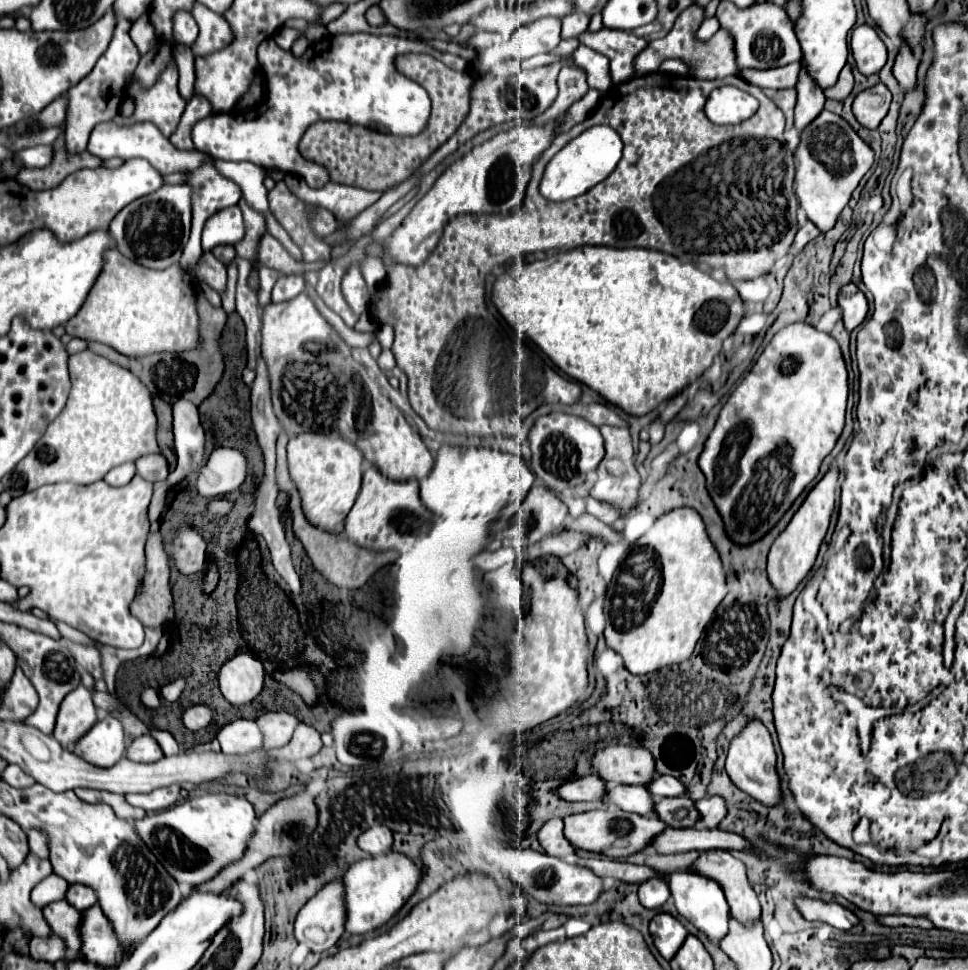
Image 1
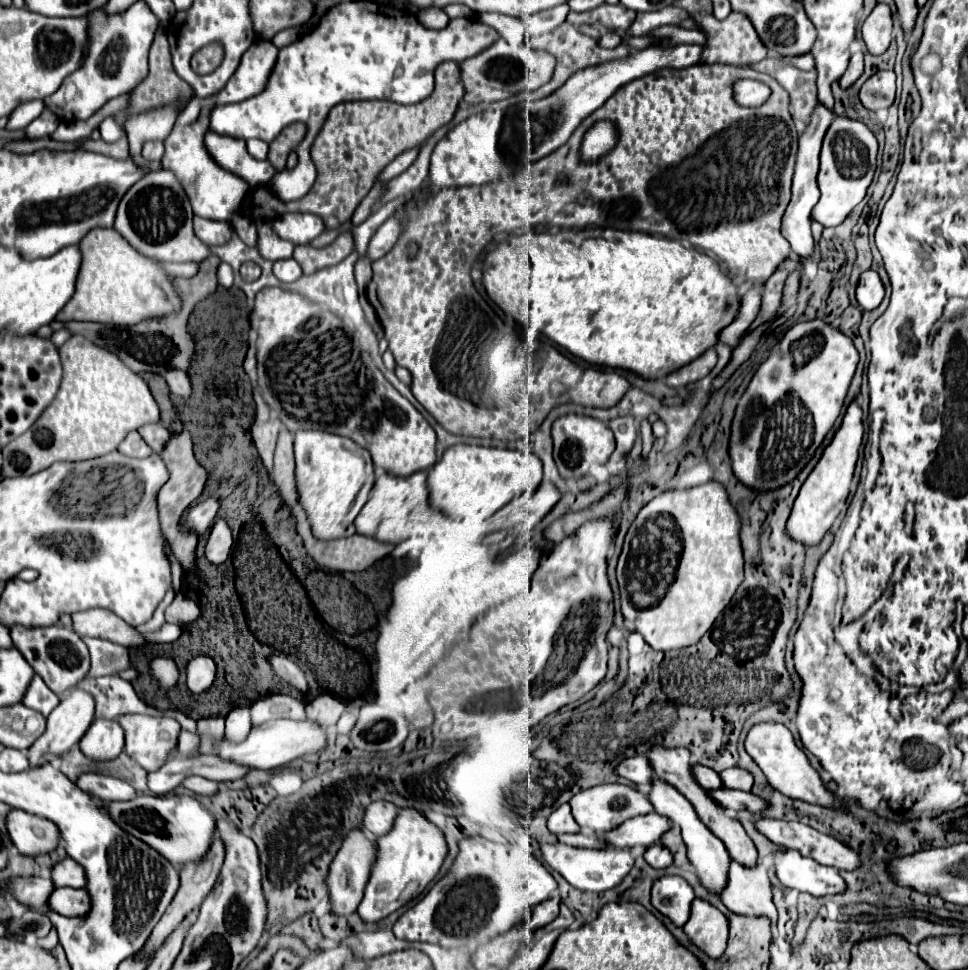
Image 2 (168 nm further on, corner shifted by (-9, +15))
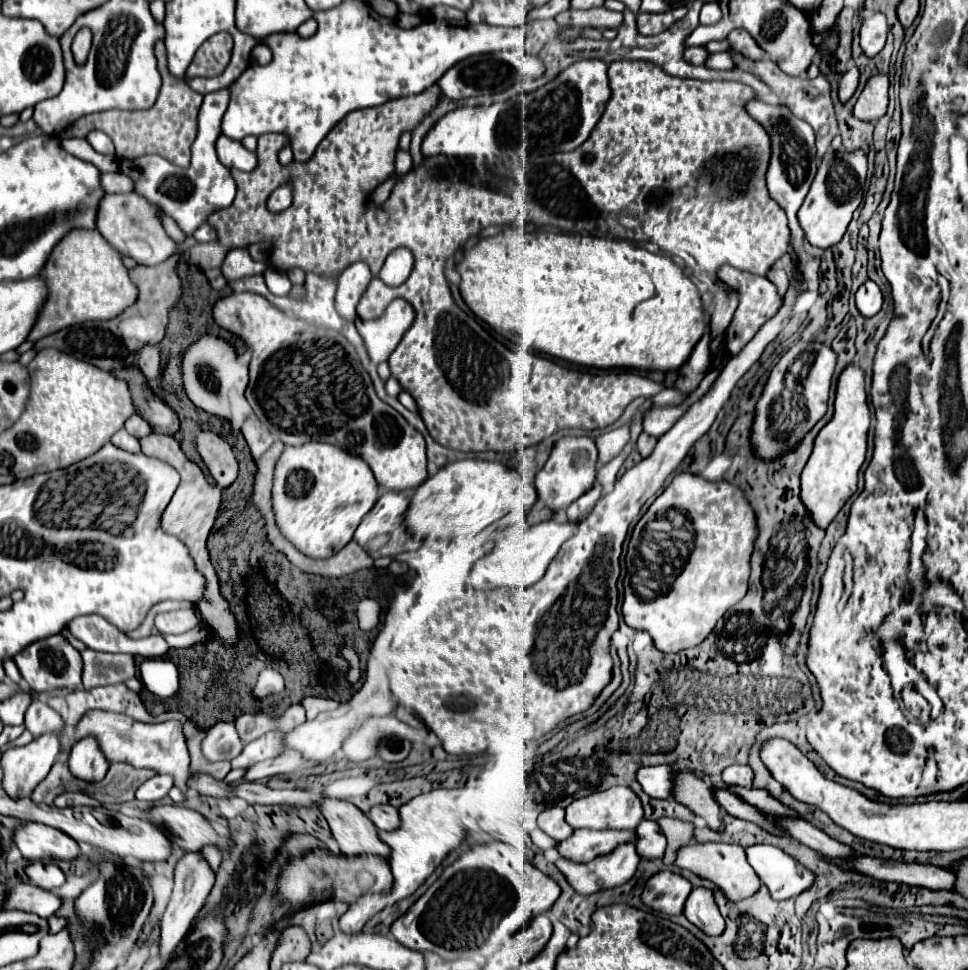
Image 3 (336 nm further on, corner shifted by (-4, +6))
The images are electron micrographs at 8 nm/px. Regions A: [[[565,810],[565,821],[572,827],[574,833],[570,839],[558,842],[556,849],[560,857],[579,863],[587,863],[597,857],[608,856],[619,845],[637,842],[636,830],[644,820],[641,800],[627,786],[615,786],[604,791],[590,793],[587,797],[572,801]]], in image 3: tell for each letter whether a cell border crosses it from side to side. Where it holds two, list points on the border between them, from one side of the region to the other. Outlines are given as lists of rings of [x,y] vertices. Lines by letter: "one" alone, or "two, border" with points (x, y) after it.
A: two, border (574, 830), (576, 828), (635, 830)

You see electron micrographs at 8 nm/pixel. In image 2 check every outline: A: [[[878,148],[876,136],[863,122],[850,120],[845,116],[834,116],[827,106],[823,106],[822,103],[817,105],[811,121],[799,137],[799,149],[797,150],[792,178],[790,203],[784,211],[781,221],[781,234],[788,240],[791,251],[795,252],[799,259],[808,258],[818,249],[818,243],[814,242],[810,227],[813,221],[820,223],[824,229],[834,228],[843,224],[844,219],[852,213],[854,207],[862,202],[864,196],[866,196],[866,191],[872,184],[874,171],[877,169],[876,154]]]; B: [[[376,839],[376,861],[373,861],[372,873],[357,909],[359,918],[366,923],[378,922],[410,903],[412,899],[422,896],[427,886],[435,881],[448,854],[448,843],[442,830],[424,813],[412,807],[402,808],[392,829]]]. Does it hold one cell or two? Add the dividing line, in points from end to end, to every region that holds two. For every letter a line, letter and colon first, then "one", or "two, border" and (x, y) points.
A: two, border (834, 116), (824, 133), (818, 154), (816, 185), (819, 196), (810, 213), (813, 220)
B: one

